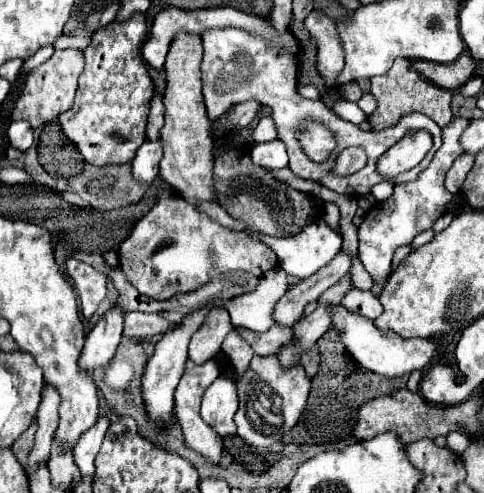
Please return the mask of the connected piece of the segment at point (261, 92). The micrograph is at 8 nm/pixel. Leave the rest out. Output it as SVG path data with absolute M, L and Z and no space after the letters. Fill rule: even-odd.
M220 29L220 31L204 31L202 35L202 45L204 45L204 57L202 57L202 93L206 99L206 109L208 109L208 117L216 119L222 113L226 113L230 107L244 103L244 101L258 101L264 103L268 107L272 107L274 111L274 123L278 127L278 137L286 143L288 147L288 157L290 157L290 169L294 175L302 177L302 179L318 179L324 187L336 191L336 193L344 193L350 197L364 197L370 193L370 189L382 181L382 177L376 173L376 157L382 155L386 149L390 149L398 139L404 137L404 133L408 129L426 129L432 133L434 137L434 145L427 153L424 159L412 171L406 173L406 183L414 181L418 174L425 170L430 164L432 155L440 149L442 145L442 129L426 115L422 113L412 113L412 115L404 115L394 127L384 129L384 131L362 131L360 127L356 127L350 121L340 119L332 109L328 109L324 105L324 101L308 101L304 97L300 97L300 93L296 91L296 65L298 59L290 57L288 53L270 47L266 41L256 39L244 31L238 29ZM306 121L320 121L324 123L336 137L336 149L334 153L342 151L344 147L350 145L358 145L366 151L368 155L368 165L362 167L358 173L354 173L352 177L336 177L330 173L332 169L332 159L328 159L326 163L314 163L312 159L306 159L306 153L302 151L302 145L298 143L298 133L300 133L300 123Z

